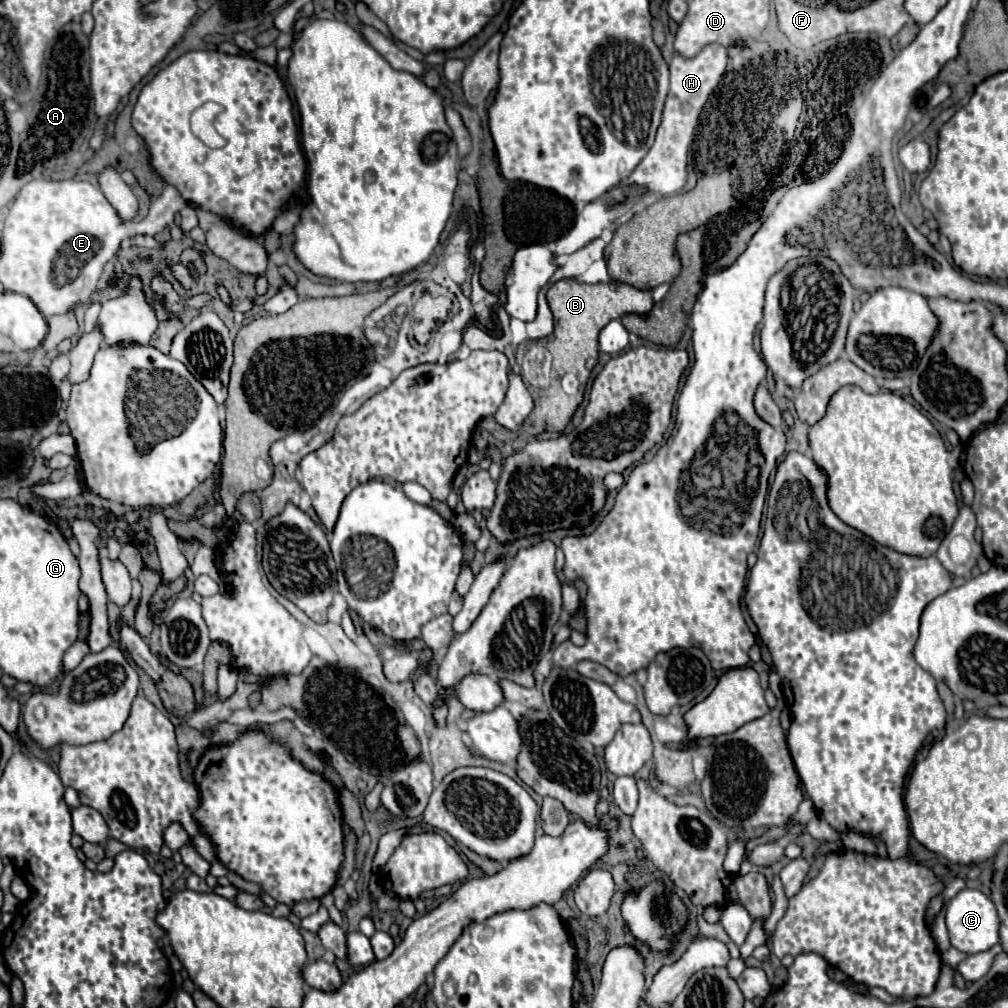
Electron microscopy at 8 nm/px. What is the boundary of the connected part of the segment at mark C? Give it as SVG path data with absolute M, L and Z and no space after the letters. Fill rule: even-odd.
M965 888L961 890L953 900L947 902L947 930L951 946L965 954L977 954L993 948L999 942L999 918L997 910L989 896L985 896L981 890Z

